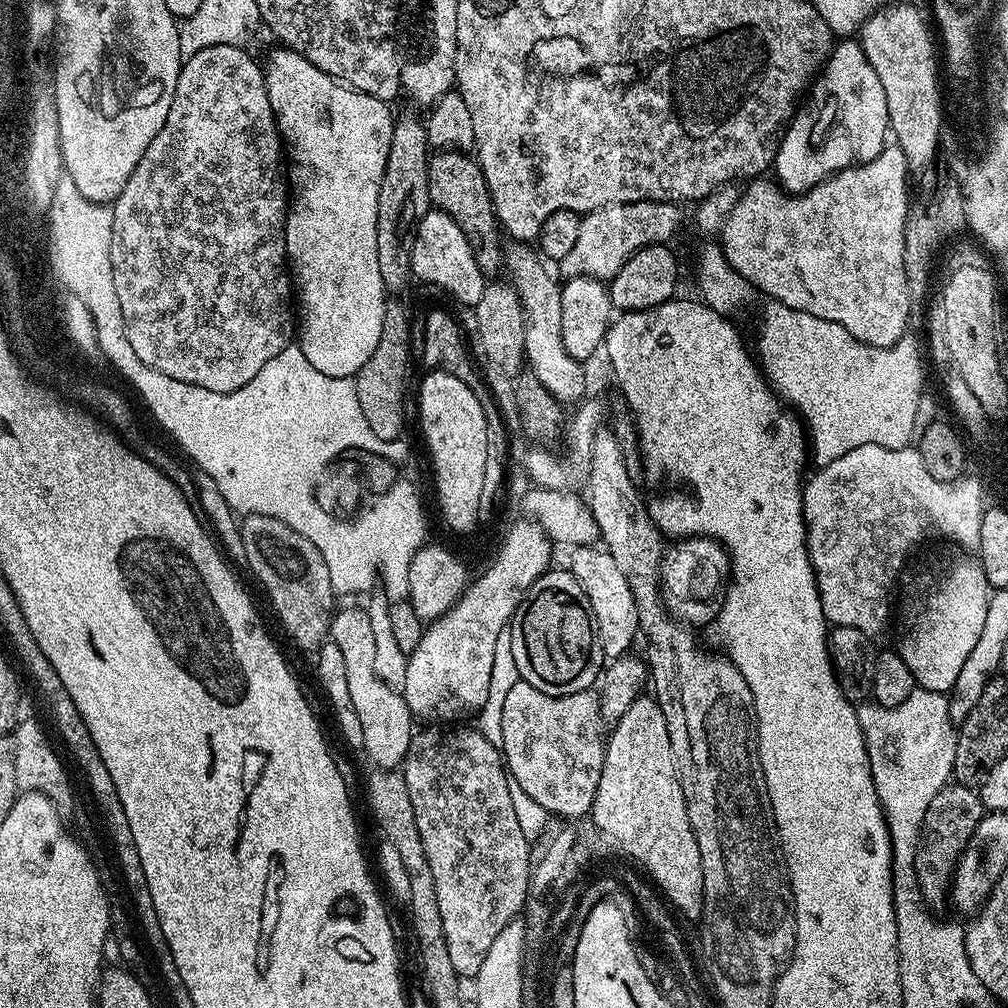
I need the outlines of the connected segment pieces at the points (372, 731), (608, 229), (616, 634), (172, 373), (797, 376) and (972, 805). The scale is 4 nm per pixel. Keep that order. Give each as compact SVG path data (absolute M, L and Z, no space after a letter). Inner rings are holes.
M363 607L344 608L335 613L330 621L330 640L341 650L341 659L346 664L346 678L349 679L350 697L354 710L362 722L365 739L363 751L380 770L396 770L404 763L404 756L414 735L414 717L408 703L397 689L375 673L374 635L370 618Z
M639 200L629 204L608 204L597 212L589 212L581 219L578 226L578 238L574 246L566 253L566 258L558 261L559 275L564 278L574 276L592 276L596 280L611 281L613 276L622 270L622 266L635 252L647 249L649 246L664 244L676 232L676 226L680 222L680 212L675 203L664 200Z
M577 545L569 552L570 571L582 586L586 598L590 598L592 616L596 620L596 636L600 639L600 645L605 657L609 661L617 660L625 655L632 644L632 639L640 632L638 622L638 610L634 602L634 594L630 590L630 582L626 582L626 574L618 567L618 562L607 550L593 545Z
M210 46L187 57L180 69L174 102L170 102L170 114L166 114L162 130L154 134L154 142L146 146L146 154L142 154L138 166L134 166L134 174L130 174L126 186L111 205L114 230L110 234L110 266L114 270L114 290L118 294L118 303L122 305L122 318L126 322L130 346L134 346L138 358L142 358L146 366L158 370L161 376L169 376L211 392L233 392L246 386L246 382L250 382L250 378L254 378L254 374L258 374L270 358L289 347L291 340L288 339L294 336L294 284L284 255L284 223L288 217L290 184L282 163L280 132L275 126L269 127L268 140L272 144L267 144L264 140L256 140L260 136L258 129L244 125L247 120L256 124L260 116L268 118L271 114L264 68L256 65L240 46Z
M769 299L767 303L760 312L759 359L766 368L768 363L767 371L770 376L772 371L771 379L779 395L787 403L789 400L793 404L789 405L802 417L810 437L810 456L813 461L817 460L817 465L823 466L834 458L842 458L842 454L858 446L877 444L887 448L907 448L913 443L918 432L918 402L926 392L926 356L922 351L921 341L919 344L912 334L906 334L888 348L876 348L873 344L863 344L842 326L838 326L838 322L830 322L826 318L818 318L802 310L794 310L780 300Z
M948 782L938 790L925 812L920 830L920 839L914 858L914 870L918 874L918 886L923 903L928 906L940 904L949 899L952 882L956 874L956 864L960 855L972 841L978 822L986 814L984 803L973 789L964 784Z

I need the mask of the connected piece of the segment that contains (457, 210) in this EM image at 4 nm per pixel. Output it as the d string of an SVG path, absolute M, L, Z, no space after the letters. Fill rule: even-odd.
M451 150L437 151L428 157L428 176L431 207L454 218L458 230L466 234L466 242L470 242L474 256L478 256L484 246L502 244L502 224L496 215L496 206L492 202L484 171L471 155Z

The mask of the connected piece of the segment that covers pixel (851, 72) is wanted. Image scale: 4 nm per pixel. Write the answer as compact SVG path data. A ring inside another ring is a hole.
M844 38L833 47L822 74L817 75L807 96L785 127L774 161L774 173L776 172L777 176L775 179L781 188L792 194L806 192L816 184L822 183L828 176L833 176L835 172L844 168L853 167L857 162L874 159L877 153L886 147L884 135L888 136L890 132L886 93L878 80L878 74L874 72L874 67L867 61L859 39Z

